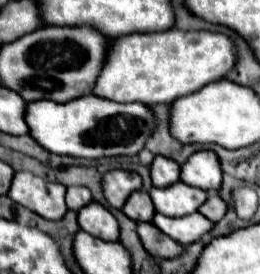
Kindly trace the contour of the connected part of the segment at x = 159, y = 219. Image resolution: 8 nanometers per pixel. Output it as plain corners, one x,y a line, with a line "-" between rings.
197,212
183,218
169,218
163,214
155,214
153,224
183,246
193,244
195,240
203,238
215,226
215,222
211,222
209,218
203,218
203,214
197,214

